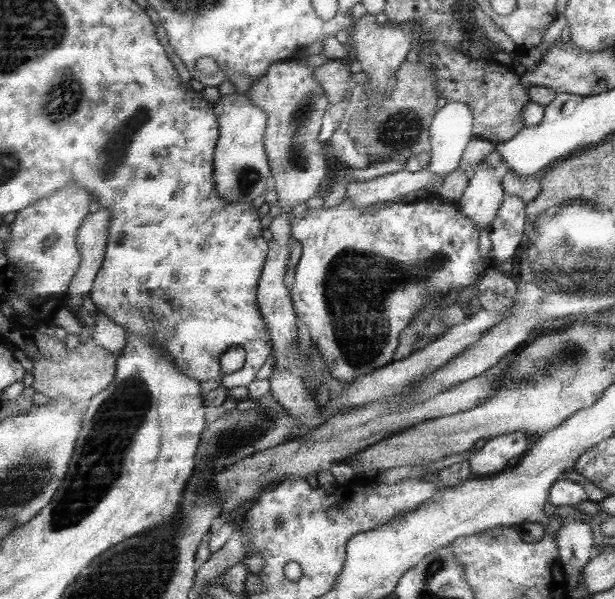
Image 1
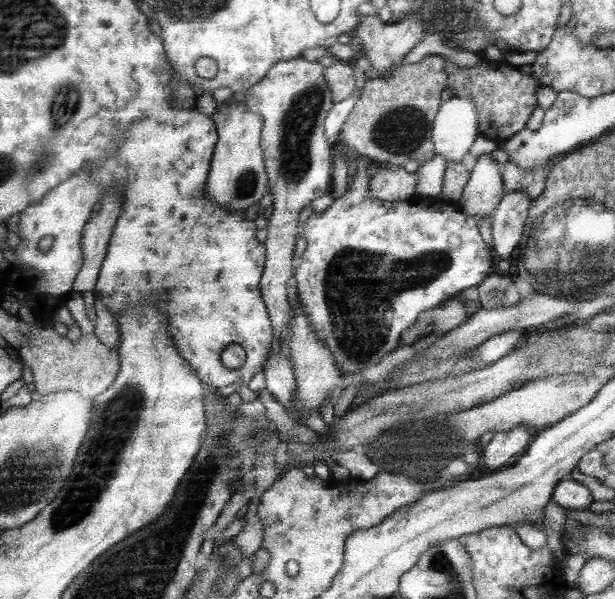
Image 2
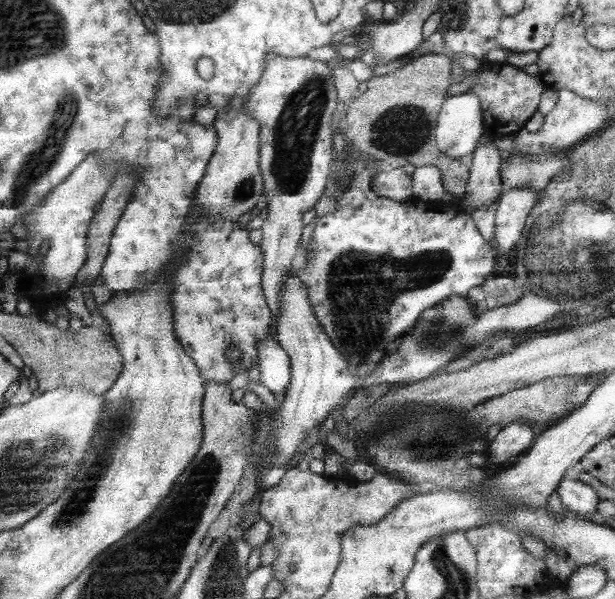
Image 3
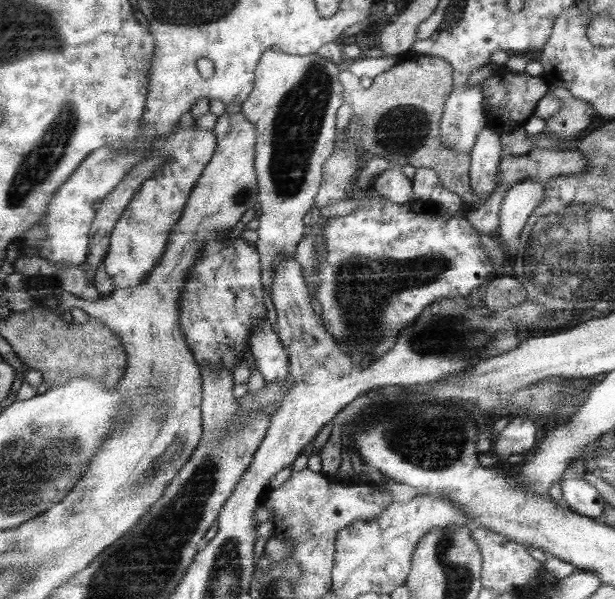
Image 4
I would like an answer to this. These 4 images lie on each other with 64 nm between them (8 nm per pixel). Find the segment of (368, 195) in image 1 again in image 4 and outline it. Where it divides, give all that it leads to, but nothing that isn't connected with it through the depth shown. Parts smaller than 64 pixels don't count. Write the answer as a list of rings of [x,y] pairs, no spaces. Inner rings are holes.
[[[397,168],[387,170],[385,174],[377,176],[377,180],[373,182],[373,190],[381,198],[391,200],[395,204],[409,204],[411,200],[415,200],[413,180],[403,176]]]

